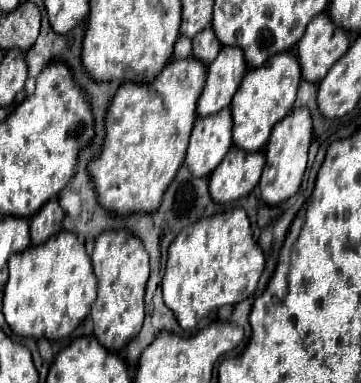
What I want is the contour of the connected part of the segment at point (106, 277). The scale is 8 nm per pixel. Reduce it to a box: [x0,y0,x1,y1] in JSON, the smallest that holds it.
[90,229,148,353]

